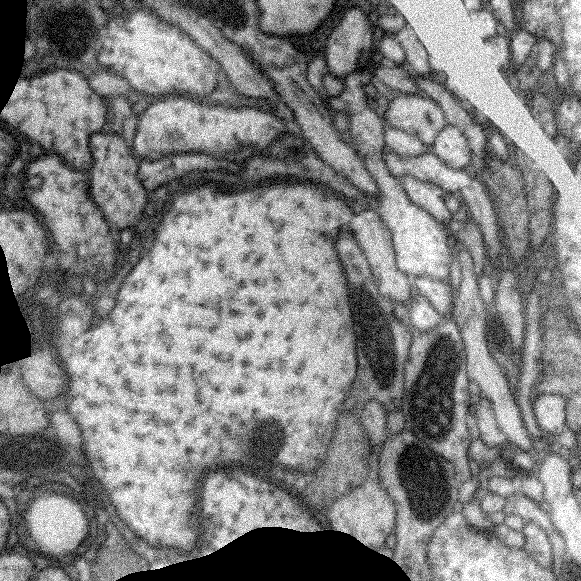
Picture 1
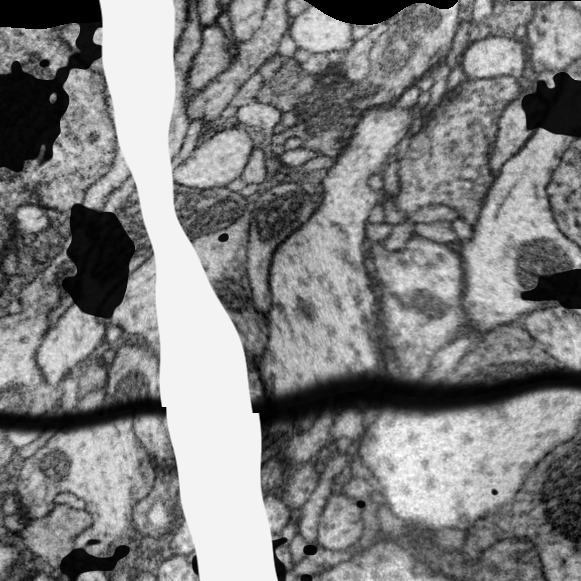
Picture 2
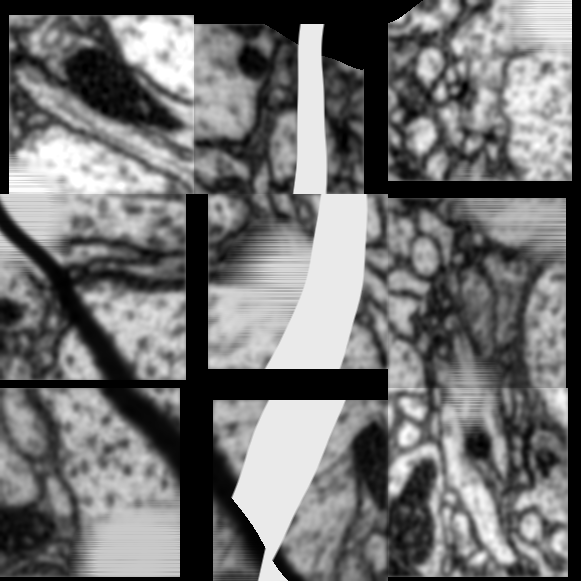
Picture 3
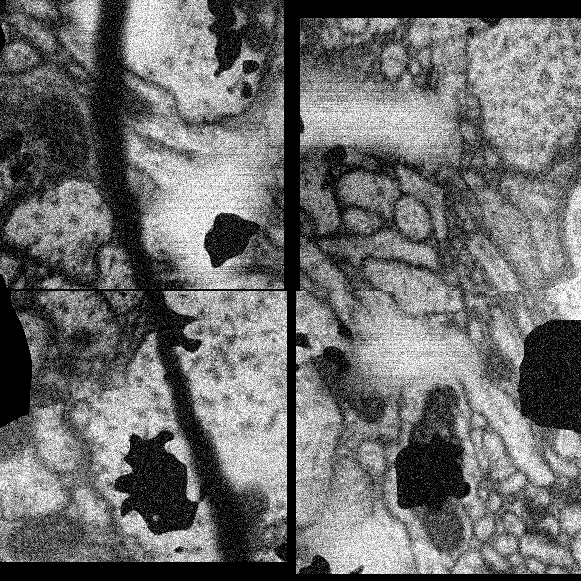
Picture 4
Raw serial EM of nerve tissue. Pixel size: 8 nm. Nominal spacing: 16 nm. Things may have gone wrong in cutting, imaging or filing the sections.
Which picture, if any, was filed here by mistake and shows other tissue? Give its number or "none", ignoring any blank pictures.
2

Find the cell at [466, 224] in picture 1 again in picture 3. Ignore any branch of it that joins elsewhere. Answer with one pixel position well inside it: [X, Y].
[446, 381]

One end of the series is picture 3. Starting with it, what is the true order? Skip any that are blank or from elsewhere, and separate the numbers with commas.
3, 4, 1

